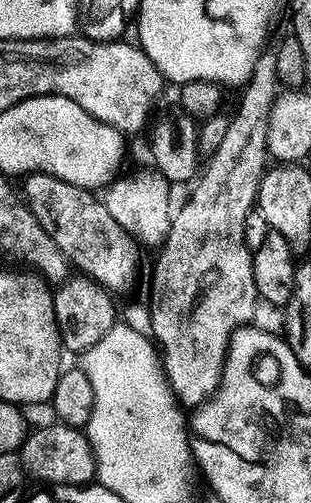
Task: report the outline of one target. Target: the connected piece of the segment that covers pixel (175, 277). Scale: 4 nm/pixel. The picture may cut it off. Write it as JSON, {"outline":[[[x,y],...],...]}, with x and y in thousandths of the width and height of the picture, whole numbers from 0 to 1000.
{"outline":[[[887,103],[830,105],[814,145],[775,179],[781,181],[775,203],[762,209],[762,227],[752,223],[740,231],[730,276],[717,276],[717,284],[704,284],[698,298],[669,314],[666,334],[643,342],[617,370],[624,376],[608,402],[572,423],[566,417],[553,425],[543,465],[511,489],[518,505],[505,511],[492,535],[492,569],[479,575],[479,590],[473,588],[492,652],[486,670],[511,696],[514,726],[543,775],[585,807],[643,809],[685,789],[711,763],[711,742],[749,662],[817,636],[814,620],[833,608],[814,497],[801,493],[788,455],[801,449],[804,431],[817,429],[833,364],[865,312],[859,252],[871,213],[897,189]]]}

